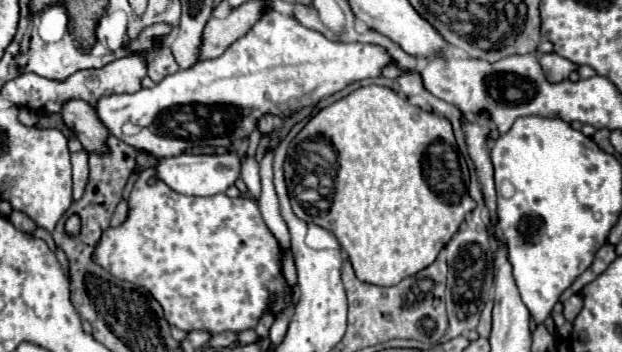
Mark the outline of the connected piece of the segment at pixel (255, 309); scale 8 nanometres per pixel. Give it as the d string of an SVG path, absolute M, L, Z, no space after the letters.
M147 168L139 174L131 194L129 194L129 214L127 214L127 220L117 226L117 228L107 228L95 248L95 256L97 264L101 264L107 272L111 272L115 278L119 280L127 280L127 282L133 282L141 288L145 288L147 292L153 294L153 298L161 304L163 312L165 312L165 318L169 324L177 326L179 330L185 330L185 332L191 332L191 330L203 330L203 332L209 332L209 334L221 334L221 332L241 332L241 330L249 330L249 328L255 328L261 320L261 316L265 312L273 312L275 316L281 314L285 308L289 308L293 304L293 292L295 288L287 284L285 276L283 276L283 270L281 270L281 250L279 250L279 242L277 238L269 232L267 224L263 222L263 216L257 208L257 202L251 200L251 198L229 198L225 194L215 194L215 196L207 196L207 198L199 198L199 196L185 196L185 194L179 194L175 190L171 190L163 180L157 180L157 174L153 172L153 168Z

